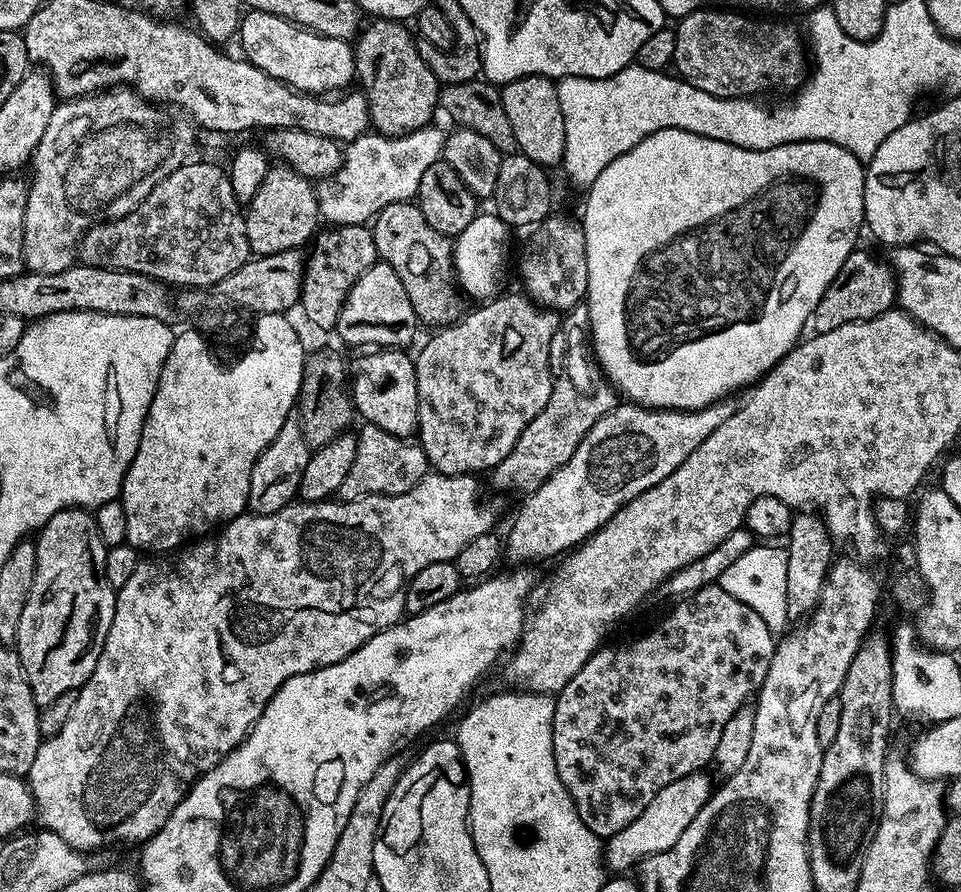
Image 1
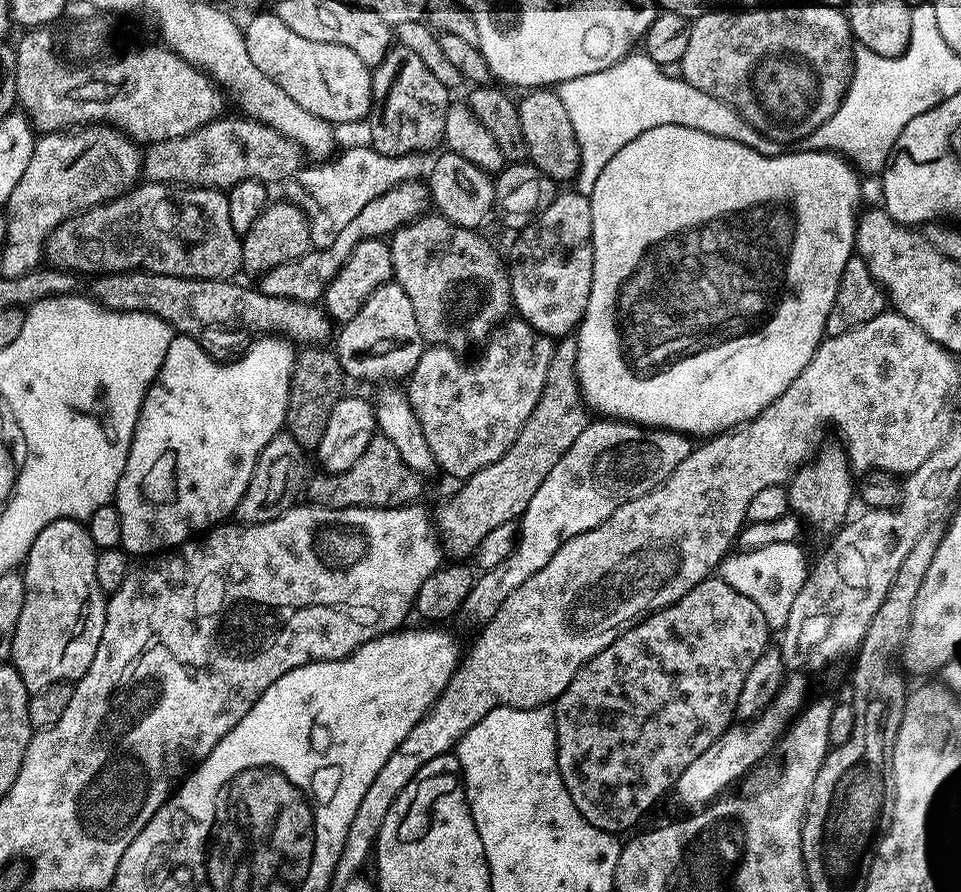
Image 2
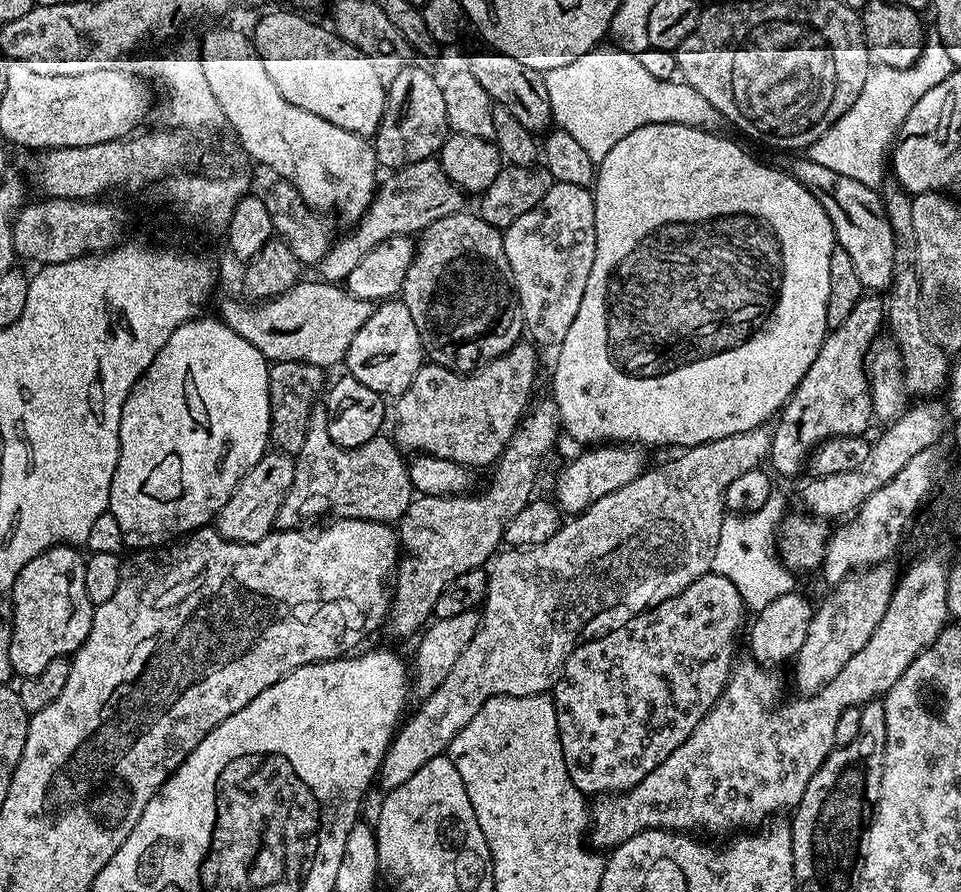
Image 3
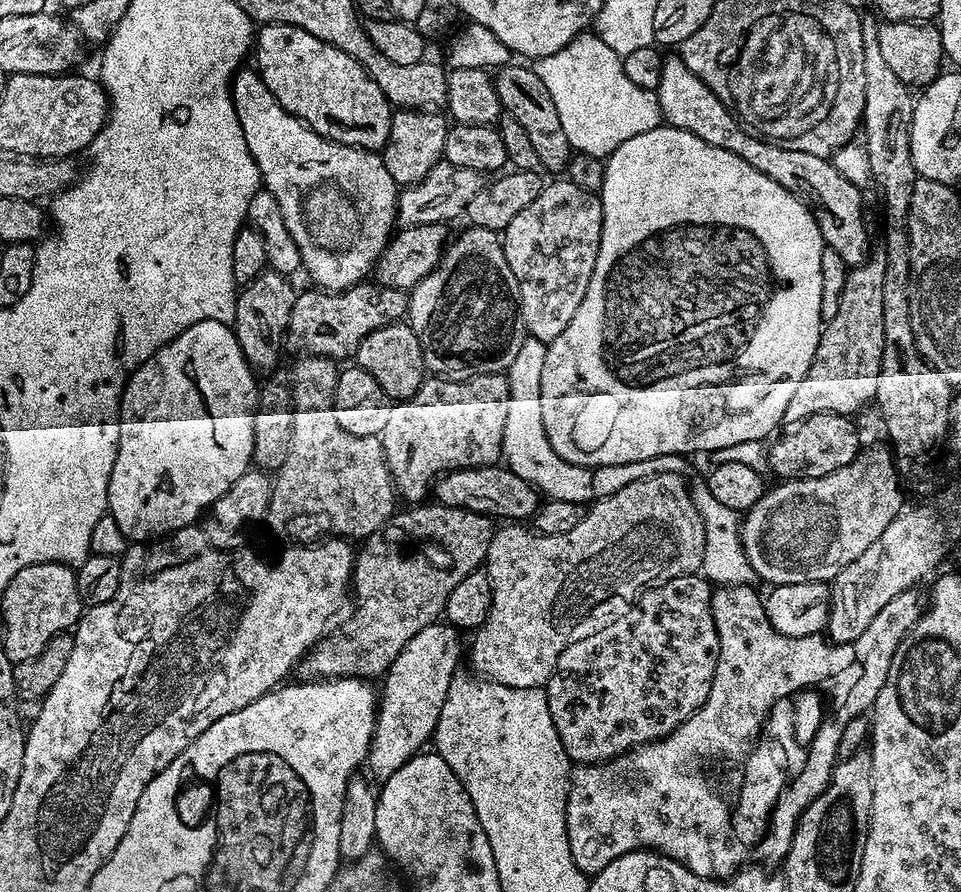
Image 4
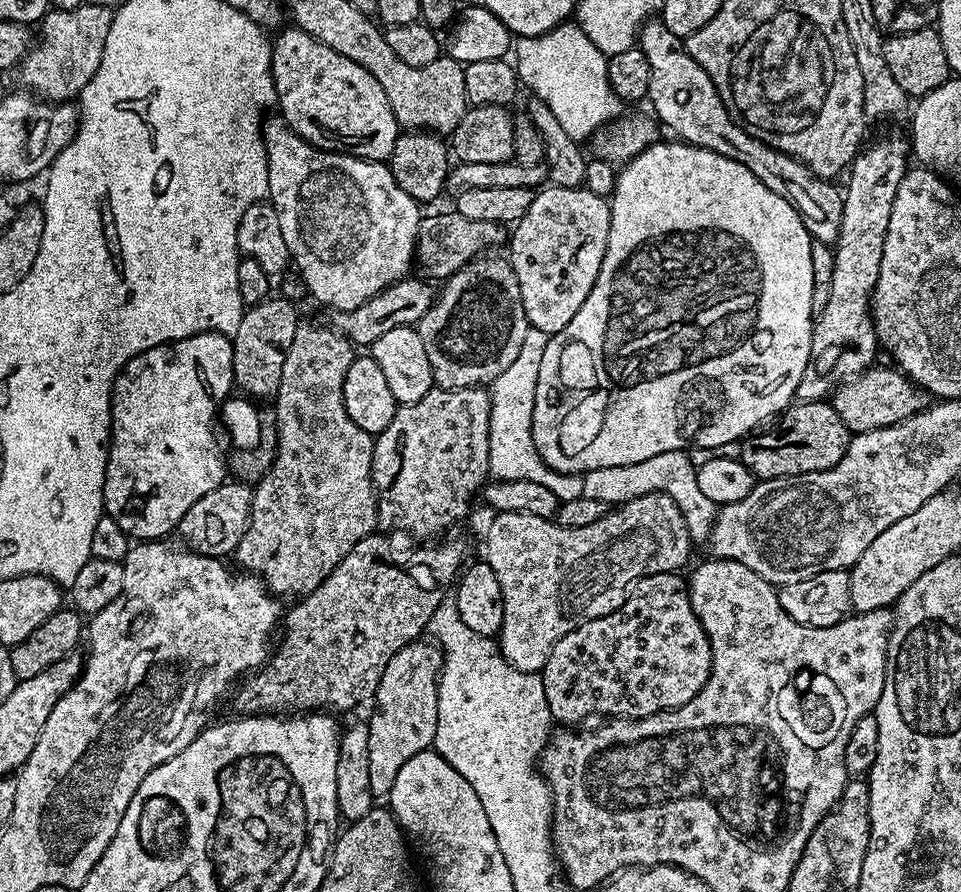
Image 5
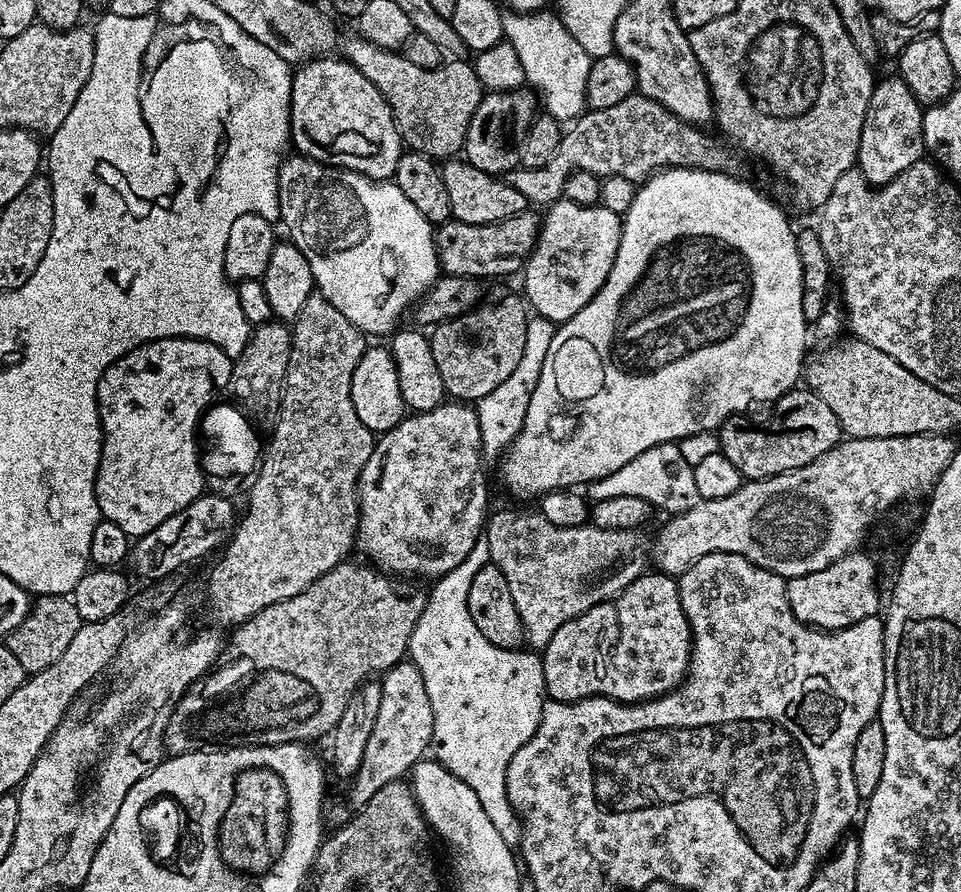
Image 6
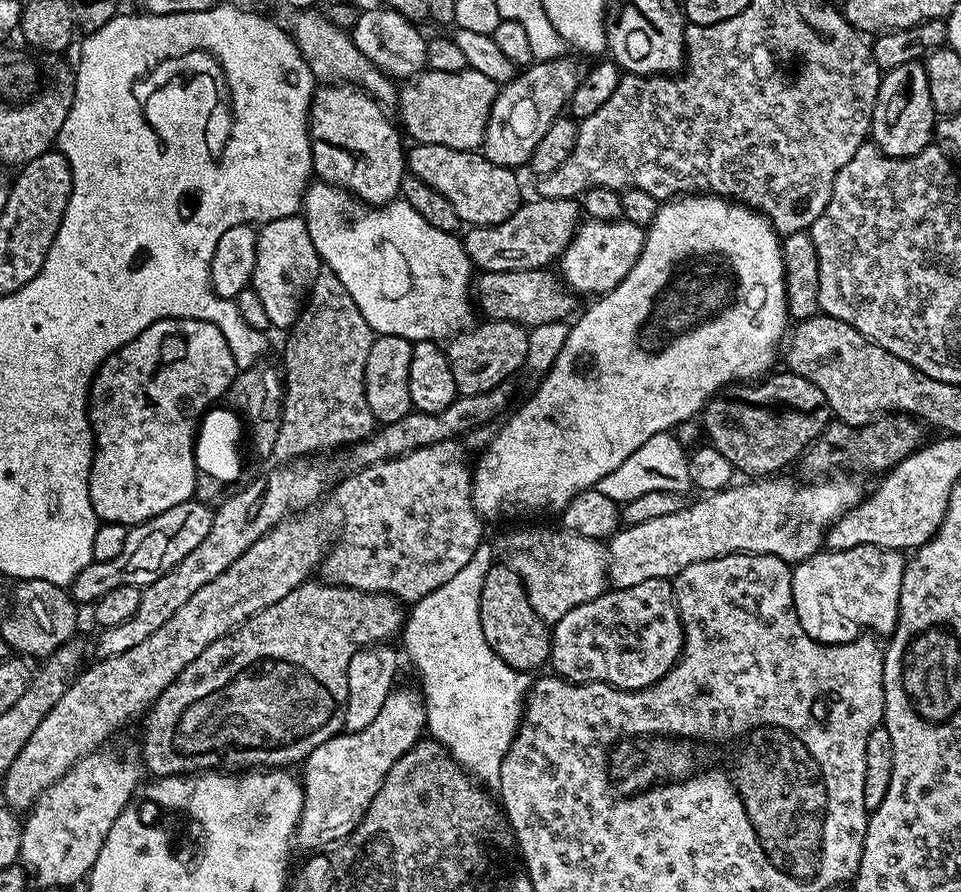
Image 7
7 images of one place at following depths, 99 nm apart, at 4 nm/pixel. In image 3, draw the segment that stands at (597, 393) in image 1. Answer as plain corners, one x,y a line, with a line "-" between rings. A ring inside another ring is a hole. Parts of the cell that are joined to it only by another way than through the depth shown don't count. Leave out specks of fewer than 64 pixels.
544,398
535,404
536,401
527,409
512,440
491,469
492,481
481,492
476,490
462,496
417,495
410,502
404,517
398,521
398,543
406,554
399,557
394,573
394,587
390,592
390,625
394,635
415,637
433,619
438,594
442,594
442,590
446,590
446,586
454,582
458,574
484,568
501,547
507,524
533,499
532,487
536,484
540,463
555,446
556,435
562,432
556,403
550,398

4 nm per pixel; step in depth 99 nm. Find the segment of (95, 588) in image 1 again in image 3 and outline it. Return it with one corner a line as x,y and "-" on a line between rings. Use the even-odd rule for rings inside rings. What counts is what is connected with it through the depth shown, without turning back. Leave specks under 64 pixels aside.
57,544
22,566
10,589
14,626
8,653
10,666
17,677
42,674
54,658
71,657
82,642
86,642
94,605
86,594
85,559
85,553
79,547

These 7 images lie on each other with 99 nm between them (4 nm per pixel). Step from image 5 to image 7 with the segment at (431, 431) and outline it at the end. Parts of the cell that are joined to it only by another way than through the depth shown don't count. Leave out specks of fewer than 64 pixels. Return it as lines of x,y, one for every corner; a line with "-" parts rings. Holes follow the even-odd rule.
447,440
438,442
434,446
407,452
405,456
397,456
394,460
383,460
382,463
375,464
372,468
364,468
360,472
345,475
345,480
336,488
336,504
340,507
341,514
344,515
344,521
340,524
340,537
337,538
333,548
331,545
327,549
324,559
320,561
319,575
330,584
341,584
343,588
353,588
359,592
380,592
384,596
395,596
401,602
415,602
426,598
426,594
438,590
442,582
450,582
450,578
454,578
454,574
458,574
458,570
462,570
462,566
466,566
470,558
474,558
474,550
478,550
478,546
485,539
486,524
476,512
472,501
472,468
470,460
468,464
466,457
468,456
463,443

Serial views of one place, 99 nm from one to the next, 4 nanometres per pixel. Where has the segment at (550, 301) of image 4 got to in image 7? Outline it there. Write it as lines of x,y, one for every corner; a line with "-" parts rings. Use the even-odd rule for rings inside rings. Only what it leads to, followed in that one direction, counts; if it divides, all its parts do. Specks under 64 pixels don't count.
626,219
594,220
588,224
581,223
577,227
570,246
562,253
558,261
558,275
573,293
581,297
596,298
605,292
614,290
630,270
634,270
634,262
642,254
645,229

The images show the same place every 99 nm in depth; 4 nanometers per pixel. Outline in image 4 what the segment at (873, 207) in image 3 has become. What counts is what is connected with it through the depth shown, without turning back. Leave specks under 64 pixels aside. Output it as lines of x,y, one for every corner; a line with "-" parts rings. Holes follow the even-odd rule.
668,54
663,57
661,80
655,93
660,103
660,115
671,127
686,130
715,148
725,148
736,153
747,164
754,166
754,170
766,174
766,178
778,182
778,186
790,190
798,199
803,200
816,217
825,245
834,249
845,266
855,266
868,259
870,247
868,248
868,224
864,221
865,193
854,186
854,182
849,182
842,174
838,174
829,157
806,154
806,150
781,148
779,143
765,142
749,134
738,120
736,125
735,118
728,113
729,105
724,105
720,101
723,99
712,91
712,86
694,74
694,70
690,70
690,66
686,66
679,55

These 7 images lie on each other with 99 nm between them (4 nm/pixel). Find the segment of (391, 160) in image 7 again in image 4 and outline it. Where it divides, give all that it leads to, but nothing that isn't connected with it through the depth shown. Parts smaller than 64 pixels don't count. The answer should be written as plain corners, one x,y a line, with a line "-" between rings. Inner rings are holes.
265,24
254,36
255,67
264,85
292,116
334,144
383,149
388,143
393,105
368,77
367,70
342,50
289,24

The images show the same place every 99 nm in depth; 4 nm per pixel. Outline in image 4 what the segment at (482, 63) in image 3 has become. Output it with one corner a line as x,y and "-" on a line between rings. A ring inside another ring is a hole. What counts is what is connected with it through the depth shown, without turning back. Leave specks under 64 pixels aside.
515,62
505,64
494,76
501,109
507,115
513,116
521,124
522,130
526,130
530,143
538,153
540,168
545,173
547,173
546,171
556,172
552,174
563,173
574,155
574,149
566,138
564,123
558,118
558,109
554,107
554,98
550,98
550,90
546,90
542,78
538,78
535,67
528,65
527,68
524,65
527,63
516,63
520,64
515,64

